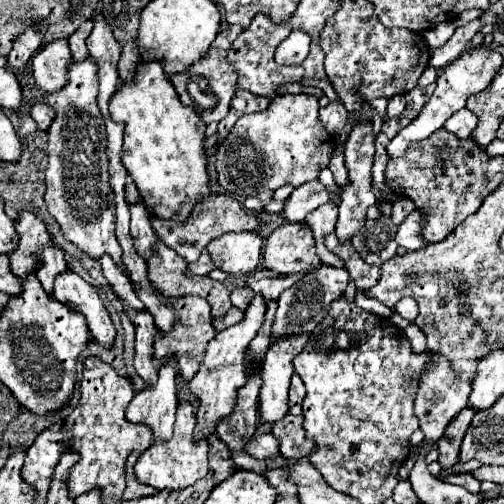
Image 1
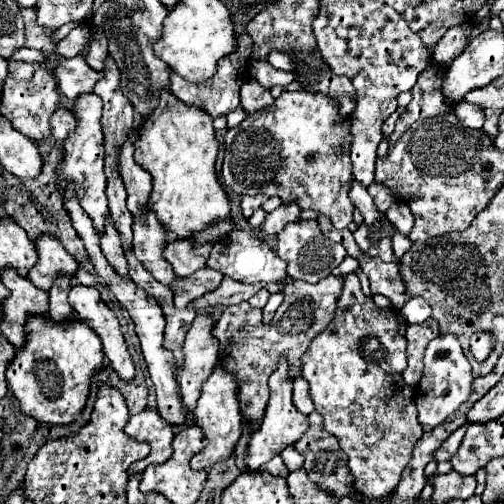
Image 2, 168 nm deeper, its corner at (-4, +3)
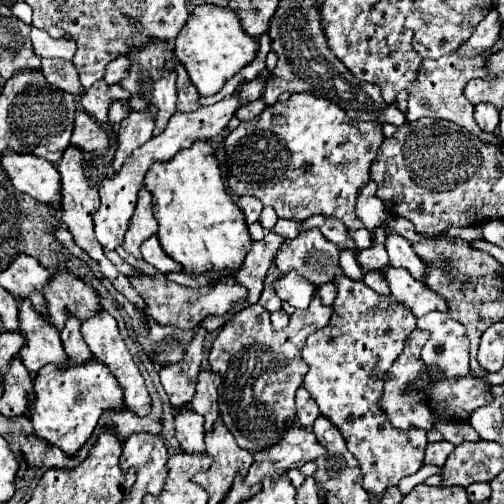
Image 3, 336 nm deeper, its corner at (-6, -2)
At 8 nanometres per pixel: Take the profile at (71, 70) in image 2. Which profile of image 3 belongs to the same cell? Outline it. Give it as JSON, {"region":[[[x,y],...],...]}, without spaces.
{"region":[[[98,80],[98,82],[94,82],[94,86],[82,90],[80,104],[98,122],[108,122],[108,106],[110,106],[110,102],[112,100],[128,102],[128,96],[130,94],[126,90],[122,90],[118,84],[108,86],[104,80]]]}

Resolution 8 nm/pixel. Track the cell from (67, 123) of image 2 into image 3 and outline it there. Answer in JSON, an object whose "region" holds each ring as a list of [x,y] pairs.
{"region":[[[78,110],[74,120],[72,144],[78,148],[84,148],[84,152],[102,156],[106,154],[106,148],[108,148],[108,136],[102,130],[102,126],[94,122],[92,116],[88,116],[84,110]]]}

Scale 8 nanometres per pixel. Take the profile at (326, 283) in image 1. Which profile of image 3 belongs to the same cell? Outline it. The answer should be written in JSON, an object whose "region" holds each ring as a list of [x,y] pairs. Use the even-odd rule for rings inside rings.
{"region":[[[314,294],[310,308],[296,310],[290,316],[290,326],[280,332],[272,332],[270,314],[260,304],[248,306],[236,314],[234,326],[230,320],[230,332],[228,322],[222,326],[210,350],[210,366],[222,378],[218,388],[222,420],[234,434],[240,448],[246,448],[248,452],[264,450],[282,438],[284,424],[288,420],[296,420],[294,394],[308,372],[300,352],[306,344],[306,338],[326,326],[330,316],[332,306],[324,306],[320,296]],[[232,330],[236,330],[234,336]]]}

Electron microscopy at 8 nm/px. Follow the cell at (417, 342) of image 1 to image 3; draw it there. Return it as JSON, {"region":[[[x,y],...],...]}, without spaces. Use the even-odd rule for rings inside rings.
{"region":[[[416,328],[406,344],[402,354],[396,358],[396,362],[392,364],[392,368],[388,370],[386,376],[386,384],[384,384],[384,396],[380,400],[382,410],[388,414],[392,426],[396,428],[422,428],[422,430],[432,430],[432,418],[430,418],[430,410],[428,406],[422,406],[422,394],[418,394],[418,390],[422,390],[422,382],[426,382],[426,370],[424,370],[424,362],[420,360],[420,350],[424,346],[424,342],[428,342],[428,332]],[[406,386],[414,386],[414,390],[410,390],[410,394],[406,394]]]}

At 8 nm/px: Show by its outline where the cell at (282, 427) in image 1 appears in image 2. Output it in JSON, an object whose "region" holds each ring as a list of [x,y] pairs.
{"region":[[[312,413],[308,415],[308,421],[310,421],[310,427],[308,427],[308,433],[304,433],[300,445],[294,445],[296,451],[300,451],[306,459],[304,459],[304,469],[308,473],[308,479],[312,483],[316,483],[322,491],[330,493],[330,497],[336,499],[336,503],[344,497],[352,497],[356,499],[356,489],[354,489],[354,479],[352,479],[352,473],[346,465],[348,461],[348,455],[340,449],[338,445],[338,439],[334,435],[330,435],[324,425],[322,425],[322,417],[320,413]]]}

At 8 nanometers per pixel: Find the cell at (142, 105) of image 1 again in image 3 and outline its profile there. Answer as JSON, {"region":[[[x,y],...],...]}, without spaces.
{"region":[[[208,140],[180,150],[168,162],[156,162],[144,178],[146,190],[152,194],[154,218],[158,220],[158,240],[170,258],[182,264],[184,272],[202,274],[214,270],[238,270],[252,238],[246,228],[242,210],[232,202],[222,184],[220,166]]]}

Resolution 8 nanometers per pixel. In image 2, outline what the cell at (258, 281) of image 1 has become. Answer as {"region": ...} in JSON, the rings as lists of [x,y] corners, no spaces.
{"region":[[[224,277],[218,289],[202,295],[200,299],[194,299],[192,307],[198,309],[198,311],[206,311],[206,309],[210,309],[214,305],[222,305],[222,307],[238,305],[240,301],[248,301],[262,287],[268,289],[270,293],[280,293],[284,289],[284,285],[256,285],[256,283],[244,285],[244,283],[238,283],[238,281],[232,281],[232,279]]]}

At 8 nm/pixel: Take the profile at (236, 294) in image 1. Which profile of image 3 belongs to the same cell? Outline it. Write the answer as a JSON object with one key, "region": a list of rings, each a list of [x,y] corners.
{"region":[[[266,286],[266,288],[262,290],[262,296],[260,296],[258,304],[260,304],[262,308],[266,308],[268,312],[276,312],[276,310],[282,308],[282,300],[274,294],[274,290],[272,290],[270,286]]]}

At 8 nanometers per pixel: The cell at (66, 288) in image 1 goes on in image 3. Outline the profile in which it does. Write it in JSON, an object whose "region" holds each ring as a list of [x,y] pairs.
{"region":[[[100,310],[98,314],[94,314],[86,322],[82,322],[82,336],[84,336],[90,352],[94,354],[94,358],[100,360],[102,364],[106,364],[108,370],[116,376],[118,384],[124,390],[124,404],[126,404],[126,408],[132,410],[138,416],[148,414],[150,412],[150,396],[148,396],[148,390],[144,386],[144,378],[138,372],[138,366],[134,364],[134,360],[132,360],[132,356],[130,356],[122,336],[120,336],[120,330],[118,330],[118,324],[116,324],[114,316],[110,316],[106,310]]]}

